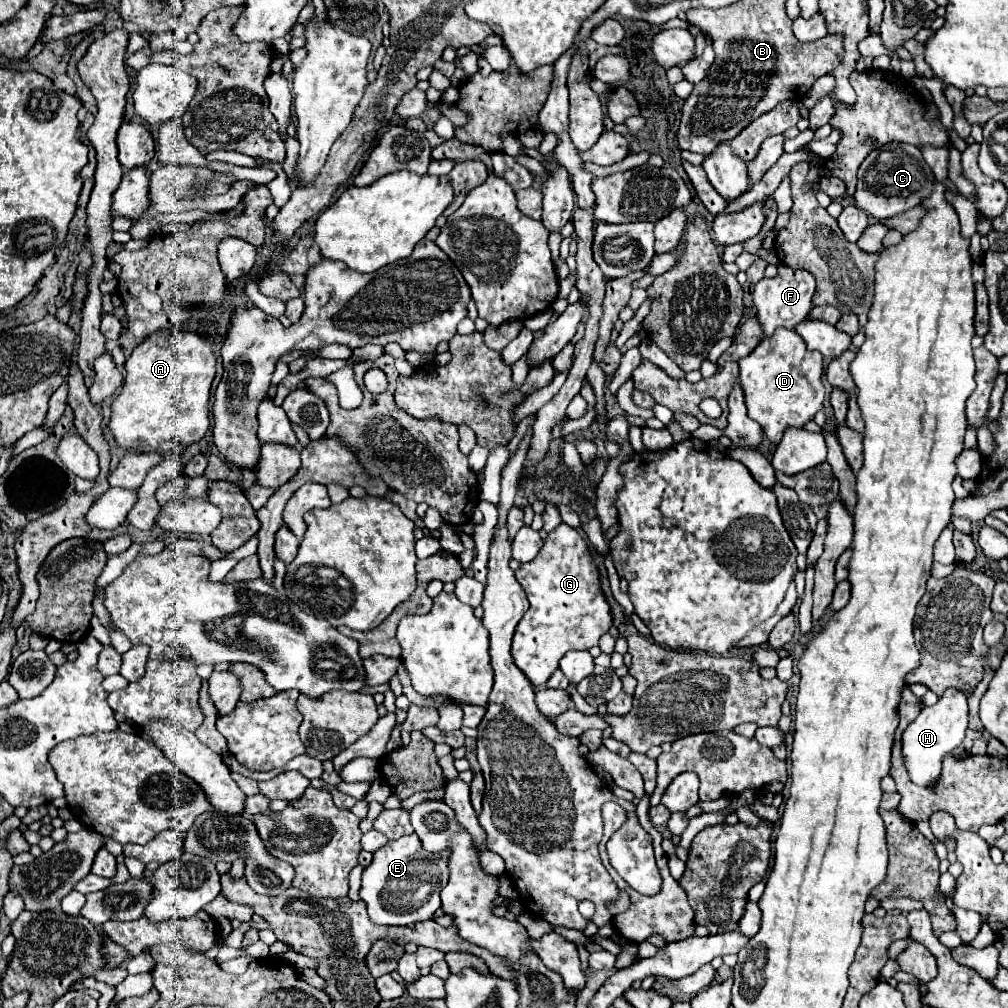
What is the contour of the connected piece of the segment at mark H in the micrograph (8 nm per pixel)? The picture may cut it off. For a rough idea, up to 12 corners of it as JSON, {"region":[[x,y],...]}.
{"region":[[948,689],[902,733],[912,783],[936,785],[964,741],[968,697]]}

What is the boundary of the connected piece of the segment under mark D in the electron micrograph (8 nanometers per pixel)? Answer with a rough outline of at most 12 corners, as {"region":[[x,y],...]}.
{"region":[[778,329],[740,361],[772,443],[822,409],[822,355]]}

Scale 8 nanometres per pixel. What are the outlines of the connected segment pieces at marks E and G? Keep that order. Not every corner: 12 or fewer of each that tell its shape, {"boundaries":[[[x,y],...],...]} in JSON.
{"boundaries":[[[388,841],[362,873],[378,925],[434,919],[448,853]],[[548,533],[516,579],[512,657],[536,689],[612,625],[580,533]]]}

